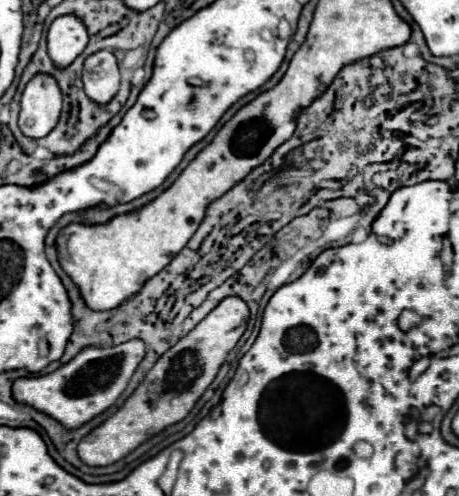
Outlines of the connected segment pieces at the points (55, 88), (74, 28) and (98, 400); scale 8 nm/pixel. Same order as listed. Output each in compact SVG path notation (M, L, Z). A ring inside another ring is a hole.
M33 76L21 96L21 132L29 138L47 136L60 118L62 104L62 93L59 92L59 84L55 84L53 76Z
M59 16L49 26L49 56L59 68L65 68L83 52L87 40L89 34L87 28L83 28L83 20L79 20L79 16Z
M127 340L111 348L83 348L75 360L69 360L55 372L49 372L45 376L17 378L13 382L13 398L49 414L65 428L77 428L107 410L123 394L143 356L143 340Z

